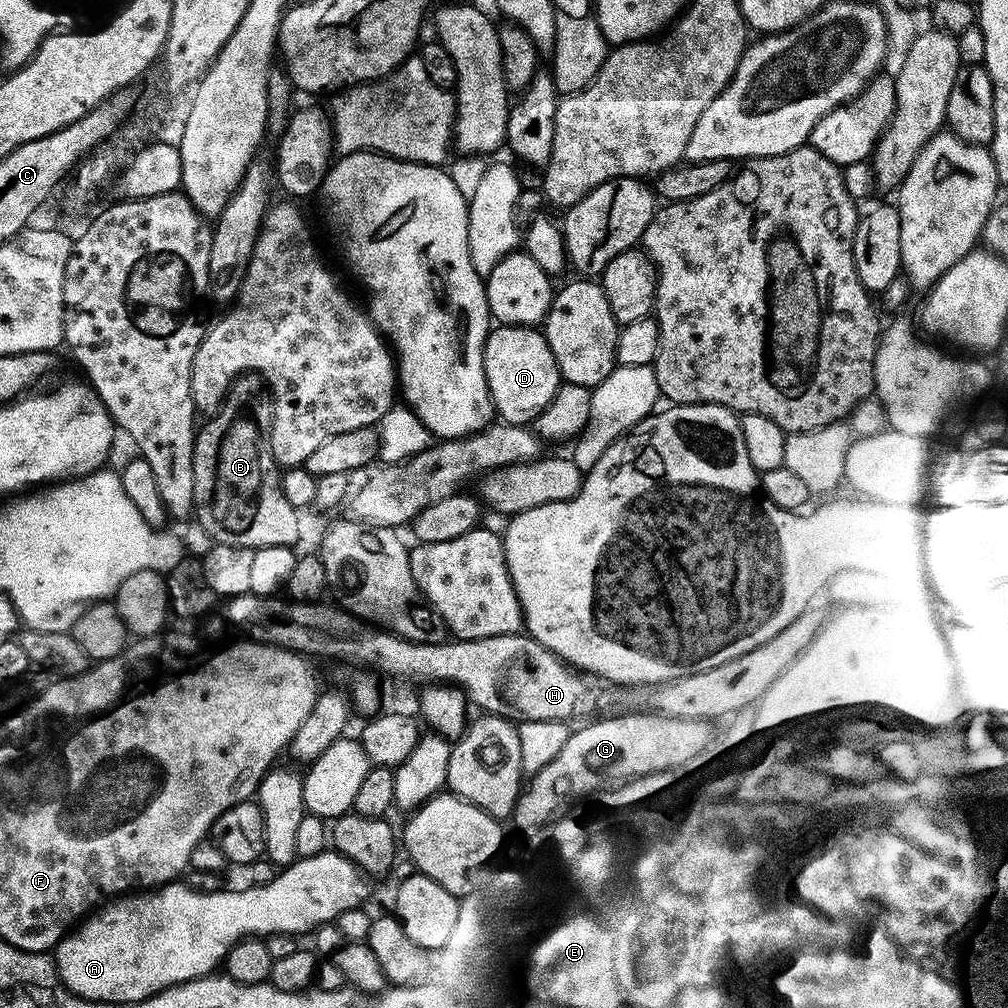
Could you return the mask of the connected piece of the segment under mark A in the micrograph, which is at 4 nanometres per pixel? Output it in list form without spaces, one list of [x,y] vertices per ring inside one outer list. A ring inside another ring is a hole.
[[[325,850],[318,853],[317,856],[299,857],[293,860],[288,867],[276,873],[278,873],[277,876],[273,880],[266,881],[261,888],[244,888],[241,892],[201,890],[189,887],[184,882],[173,882],[171,884],[157,886],[151,890],[140,890],[135,894],[124,894],[119,898],[109,899],[103,906],[97,907],[87,918],[79,921],[78,927],[69,932],[56,945],[54,949],[56,974],[68,991],[73,992],[75,996],[81,996],[83,1000],[99,1000],[101,1005],[104,1006],[108,1006],[108,1004],[128,1004],[128,1006],[134,1006],[140,1000],[149,1000],[150,997],[156,996],[160,992],[165,992],[167,988],[172,988],[176,984],[185,984],[188,980],[196,980],[199,976],[207,976],[215,973],[223,965],[224,958],[227,956],[229,950],[240,940],[269,938],[268,936],[296,936],[299,932],[308,932],[308,934],[315,933],[316,929],[321,928],[323,924],[336,922],[343,912],[359,909],[362,905],[360,903],[368,896],[369,877],[340,852],[335,850]]]

